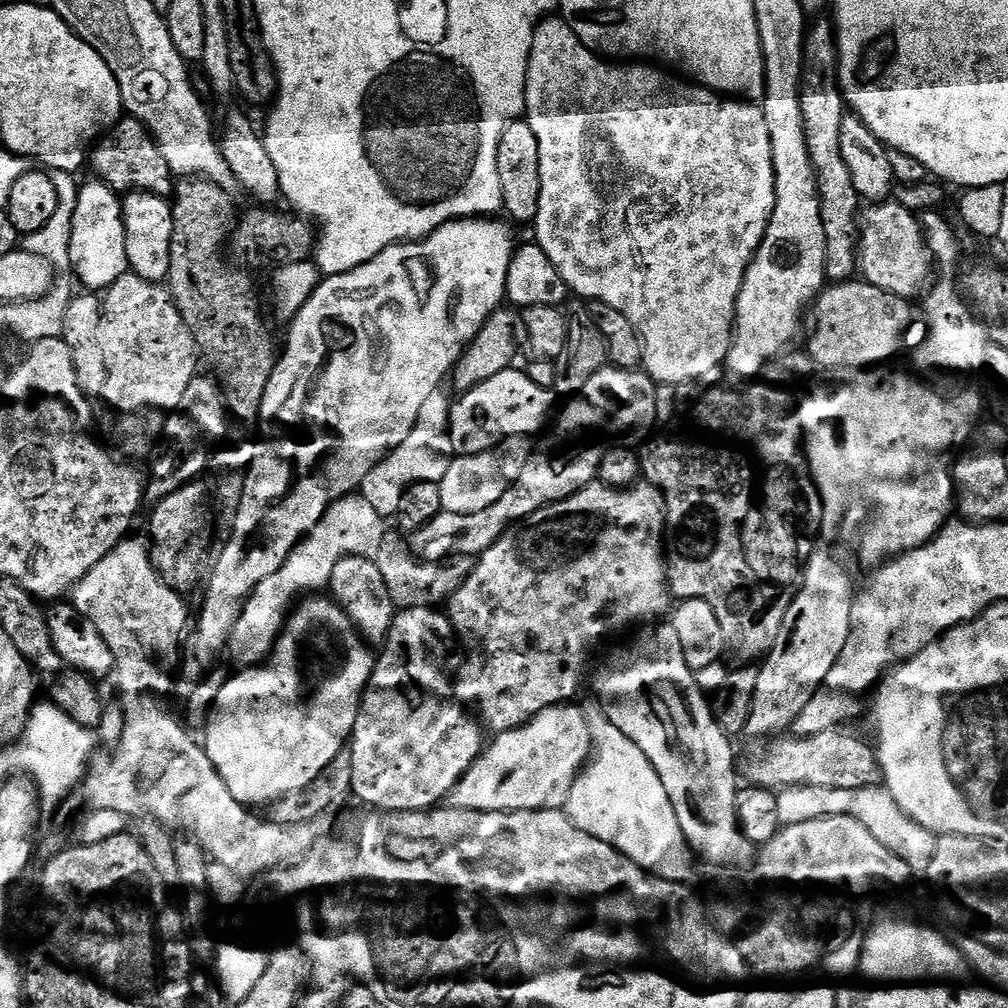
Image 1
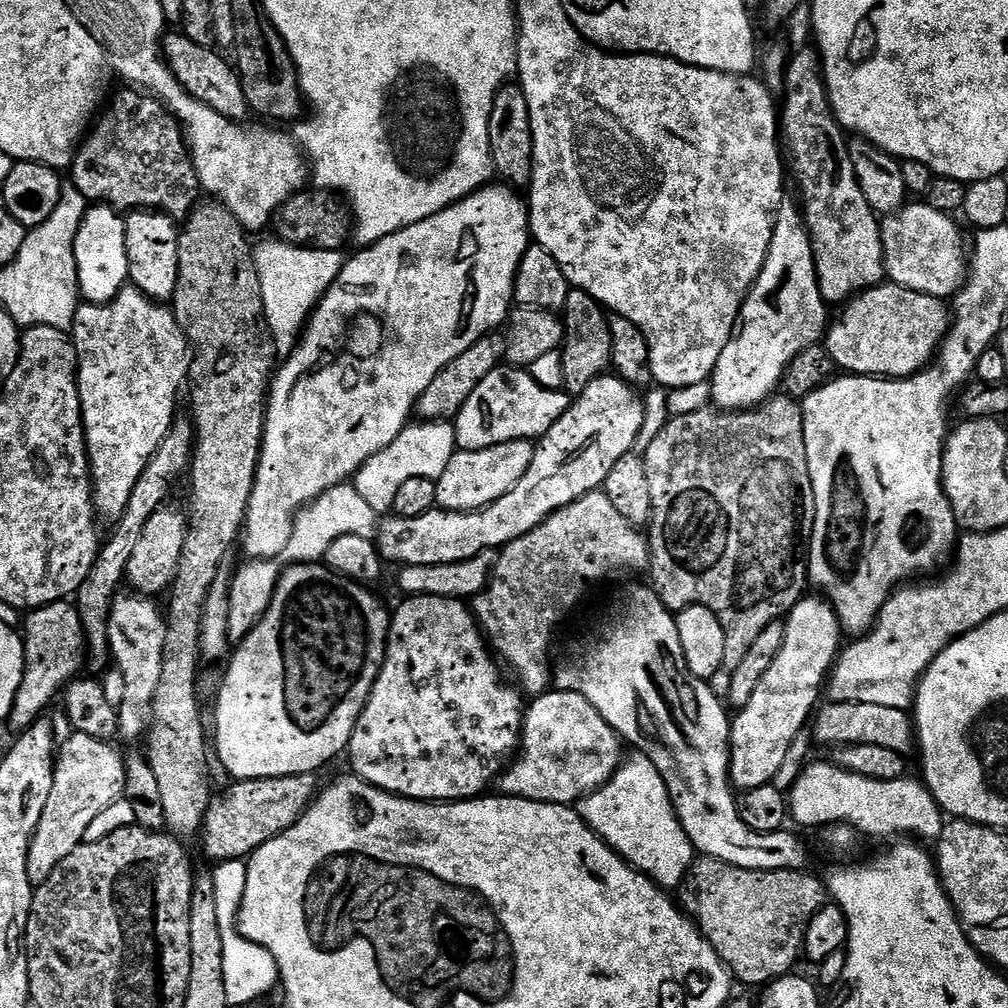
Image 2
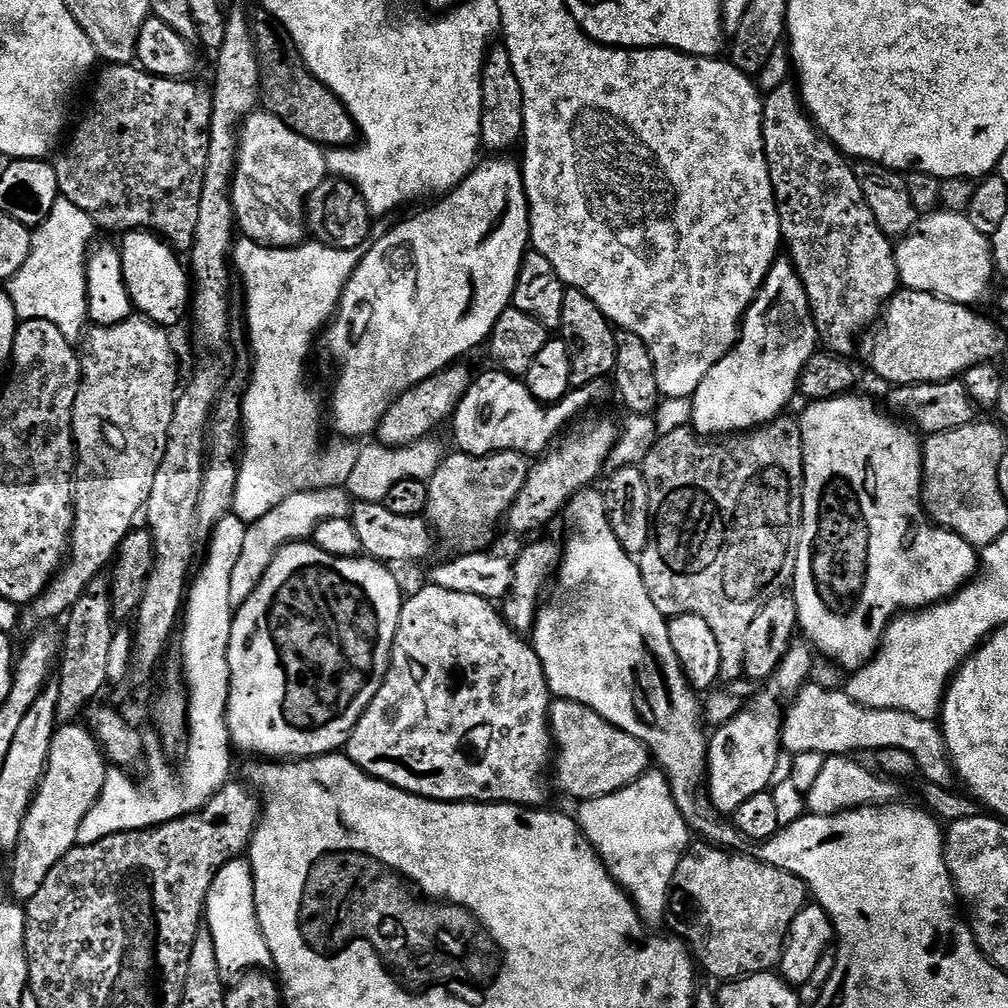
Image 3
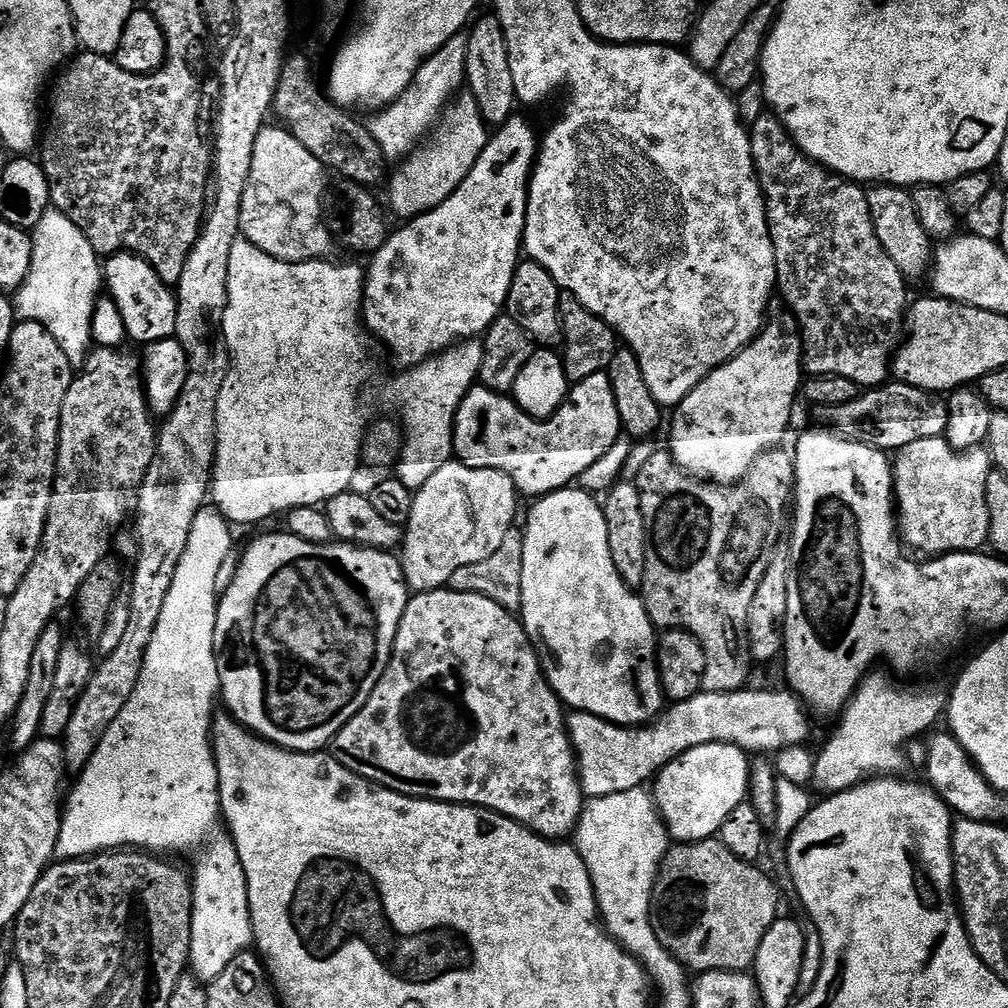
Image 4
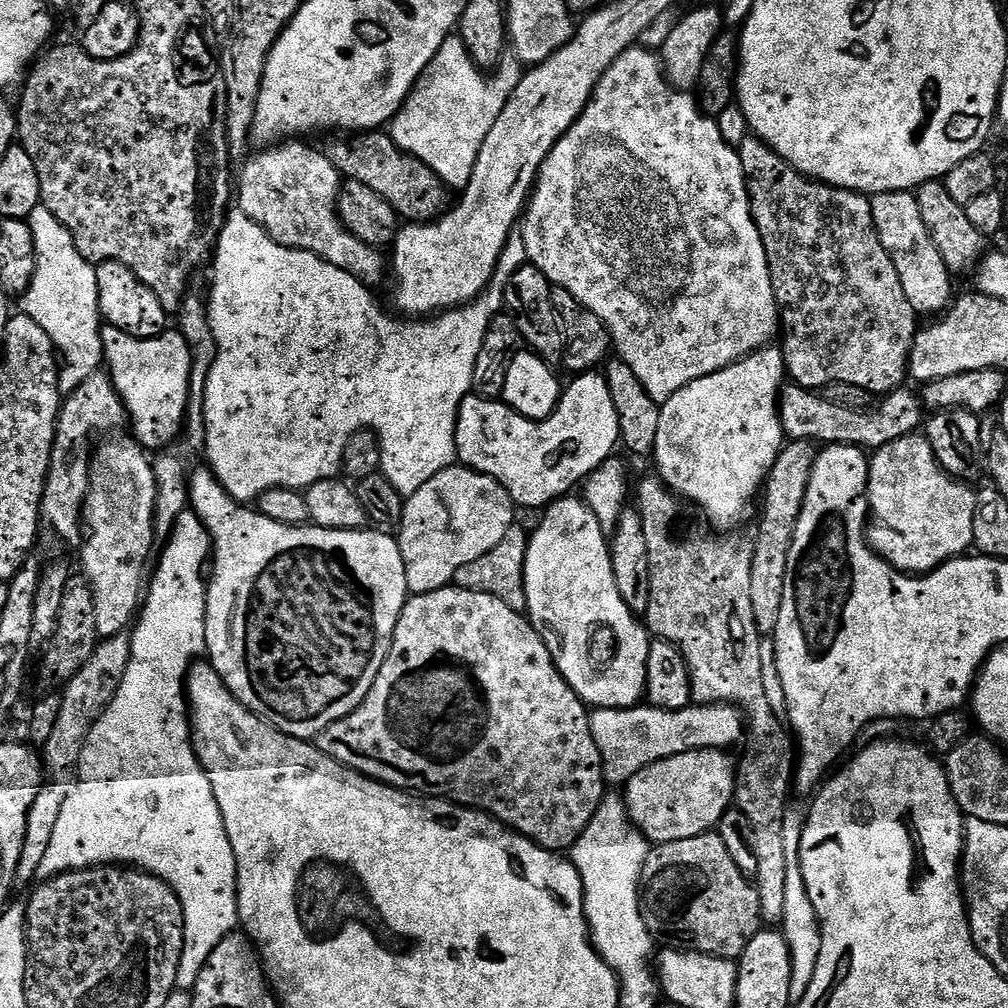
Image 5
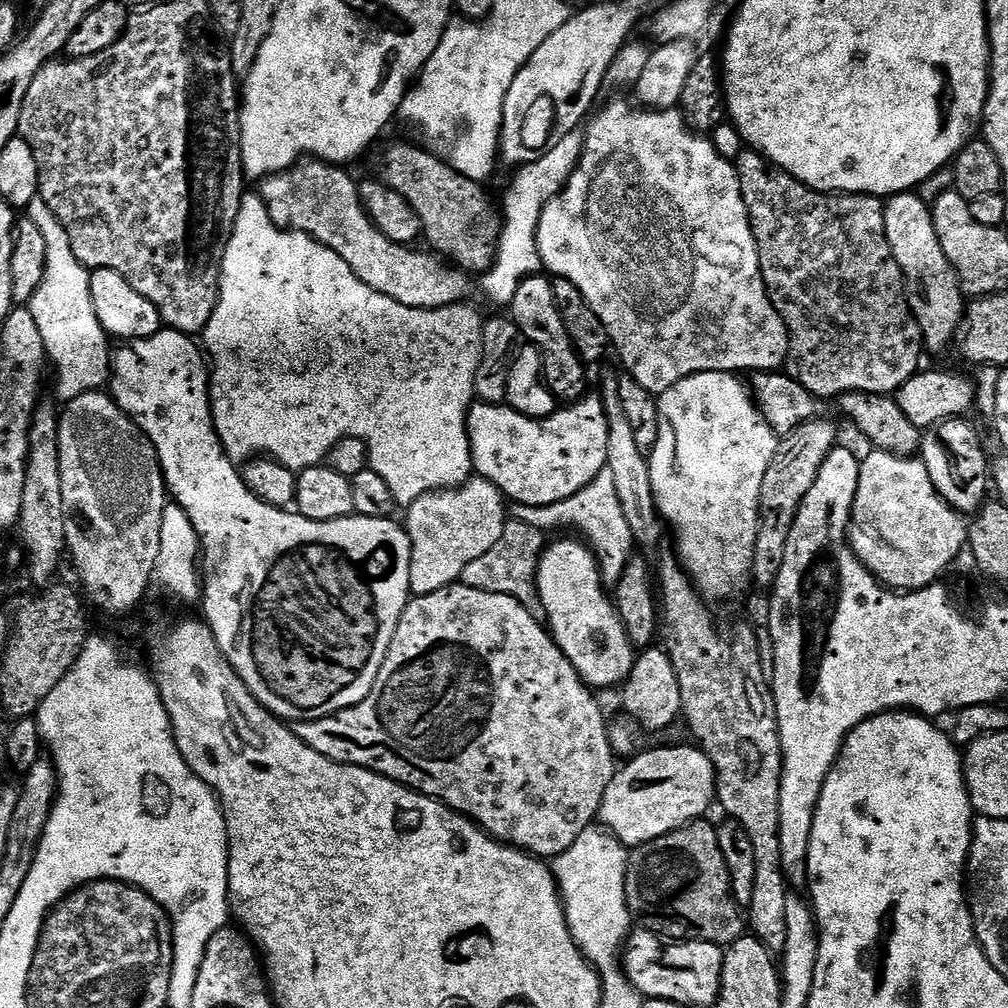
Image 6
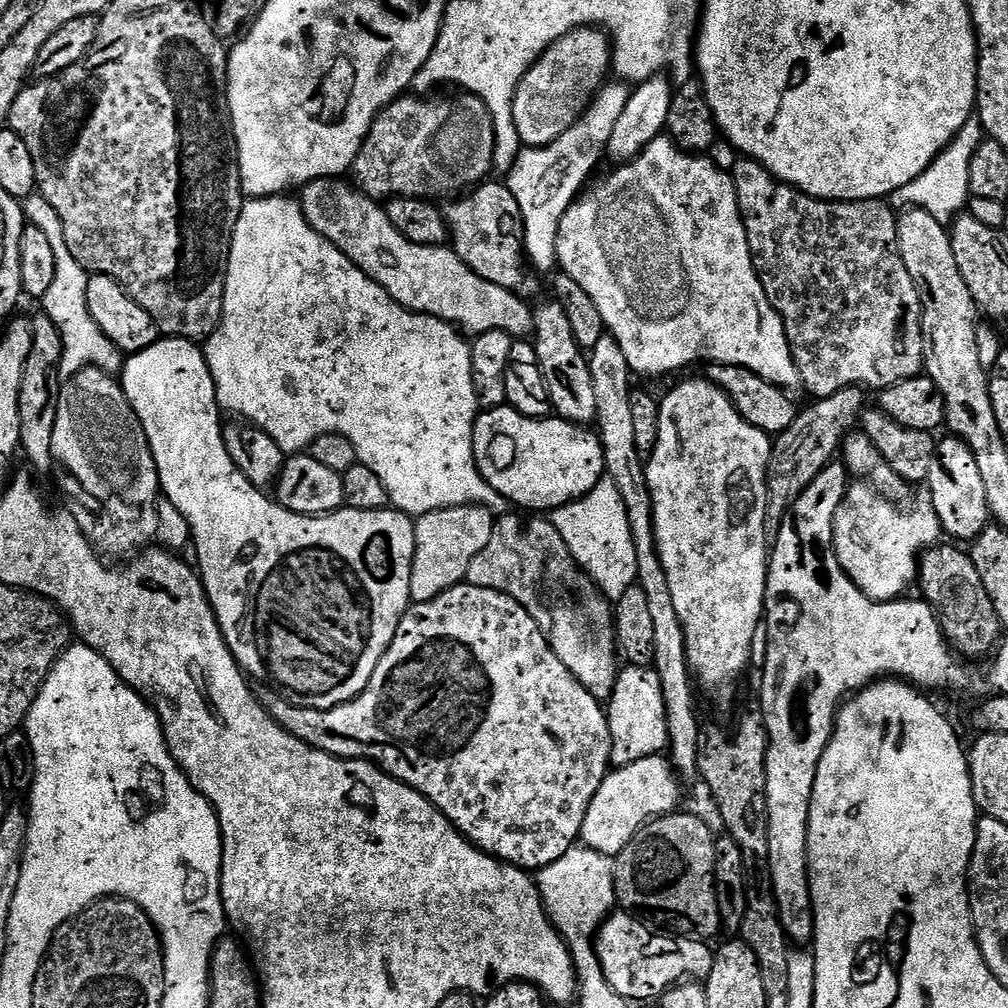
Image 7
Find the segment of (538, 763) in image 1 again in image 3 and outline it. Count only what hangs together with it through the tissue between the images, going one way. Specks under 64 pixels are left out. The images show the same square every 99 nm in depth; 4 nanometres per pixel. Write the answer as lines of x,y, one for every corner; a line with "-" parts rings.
553,699
548,709
548,722
552,725
555,787
557,784
566,795
573,796
576,802
614,794
649,771
650,753
645,744
618,730
597,712
578,702

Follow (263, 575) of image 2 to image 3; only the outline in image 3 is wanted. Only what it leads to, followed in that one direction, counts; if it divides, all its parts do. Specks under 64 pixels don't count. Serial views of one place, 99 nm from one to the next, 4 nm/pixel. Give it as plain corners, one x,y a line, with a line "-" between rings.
343,487
316,488
313,492
295,492
284,497
282,502
278,502
278,506
270,510
270,514
266,514
254,524
249,524
242,554
238,554
234,574
230,574
230,602
233,609
241,608
246,598
254,594
258,582
262,582
262,574
270,566
279,548
315,537
319,524
332,518
345,519
351,513
352,505
353,501

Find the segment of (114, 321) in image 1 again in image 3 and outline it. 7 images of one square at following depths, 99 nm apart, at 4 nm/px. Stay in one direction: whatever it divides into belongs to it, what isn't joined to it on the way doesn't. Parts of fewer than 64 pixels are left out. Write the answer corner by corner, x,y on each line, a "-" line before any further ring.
121,318
116,324
96,326
87,333
88,345
84,352
82,348
80,362
80,389
72,415
76,474
70,551
48,589
23,609
25,633
56,622
52,620
59,616
67,617
86,586
115,561
120,543
137,527
136,519
141,519
145,511
154,474
162,466
181,383
180,368
168,337
171,335
150,320
135,319

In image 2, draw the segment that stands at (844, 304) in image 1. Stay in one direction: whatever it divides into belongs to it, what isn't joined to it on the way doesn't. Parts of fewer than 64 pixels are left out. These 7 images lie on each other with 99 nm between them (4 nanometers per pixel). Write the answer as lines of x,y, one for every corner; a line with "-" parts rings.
891,282
859,292
841,312
827,329
826,347
837,369
853,376
913,376
936,359
950,327
950,308
945,301

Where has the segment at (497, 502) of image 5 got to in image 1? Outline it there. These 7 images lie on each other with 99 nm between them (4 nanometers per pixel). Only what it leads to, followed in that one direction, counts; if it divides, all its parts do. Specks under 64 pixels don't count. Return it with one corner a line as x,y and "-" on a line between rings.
511,436
488,452
473,456
456,456
450,470
438,483
442,490
442,506
450,514
478,514
488,506
494,506
512,483
522,474
530,455
529,441
522,436

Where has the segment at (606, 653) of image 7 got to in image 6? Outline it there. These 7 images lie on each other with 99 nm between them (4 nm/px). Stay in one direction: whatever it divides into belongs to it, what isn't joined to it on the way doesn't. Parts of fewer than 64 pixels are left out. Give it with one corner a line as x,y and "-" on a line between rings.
509,519
502,530
502,538
482,554
482,558
474,558
466,570
462,570
459,583
470,586
474,590
486,590
490,594
506,594
522,606
530,615
539,617
540,591
536,588
536,574
540,566
540,557
543,556
546,547
546,536
541,529
534,526
526,526
526,522

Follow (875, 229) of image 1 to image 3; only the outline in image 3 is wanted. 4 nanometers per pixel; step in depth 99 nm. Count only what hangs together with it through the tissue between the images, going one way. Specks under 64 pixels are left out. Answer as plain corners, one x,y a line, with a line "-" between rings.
933,210
921,215
916,227
895,249
900,283
909,292
925,292
950,302
976,306
991,290
992,276
997,275
990,237
977,230
963,212

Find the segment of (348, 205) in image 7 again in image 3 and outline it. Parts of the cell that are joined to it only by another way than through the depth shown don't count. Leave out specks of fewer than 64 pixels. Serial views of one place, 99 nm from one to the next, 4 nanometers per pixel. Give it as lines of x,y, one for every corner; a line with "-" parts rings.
257,110
244,119
244,123
240,126
240,153
236,161
236,177
232,179
232,205
236,211
236,223
239,231
242,233
243,239
252,240
255,244
259,244
265,248
295,248
296,245
305,243
306,240
306,205
308,196
318,190
318,186
329,175
328,158
325,149
319,144
310,142
310,138
302,138
302,134
298,134
294,130
290,130
290,126
286,126
286,122
282,122
282,118
278,118
274,114

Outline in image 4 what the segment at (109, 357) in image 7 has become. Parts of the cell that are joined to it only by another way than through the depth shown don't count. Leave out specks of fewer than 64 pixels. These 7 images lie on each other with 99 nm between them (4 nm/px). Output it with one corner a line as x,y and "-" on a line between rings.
55,210
45,212
42,222
36,224
32,232
32,245
34,246
32,269
26,282
15,293
15,315
20,320
37,320
39,324
45,324
58,338
58,342
66,350
73,365
83,365
94,348
92,315
96,309
97,299
102,292
101,257
94,250
91,241
88,240
88,235
67,214

